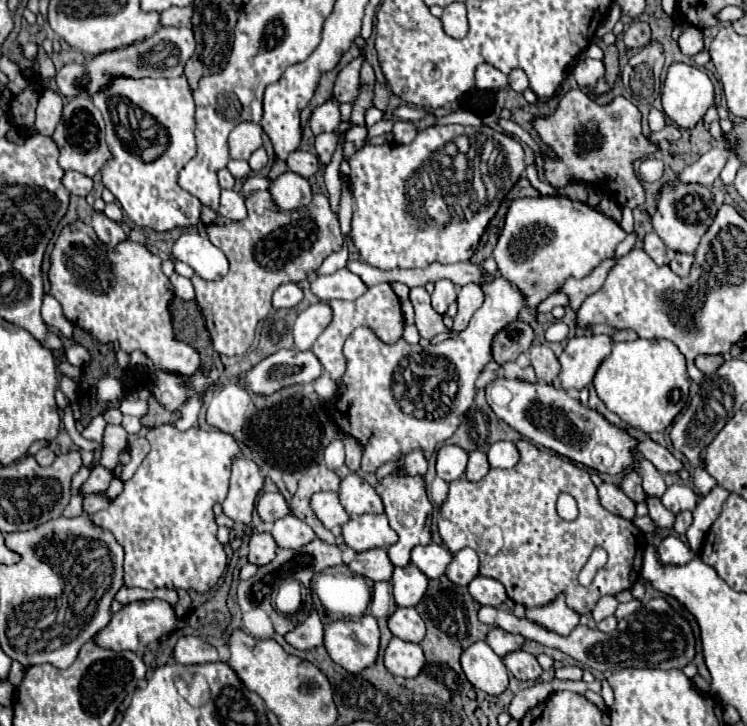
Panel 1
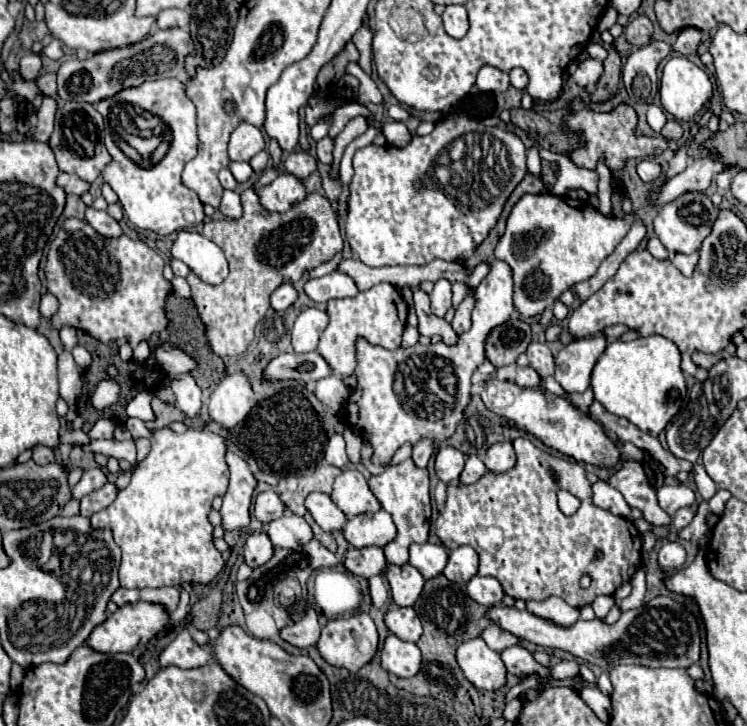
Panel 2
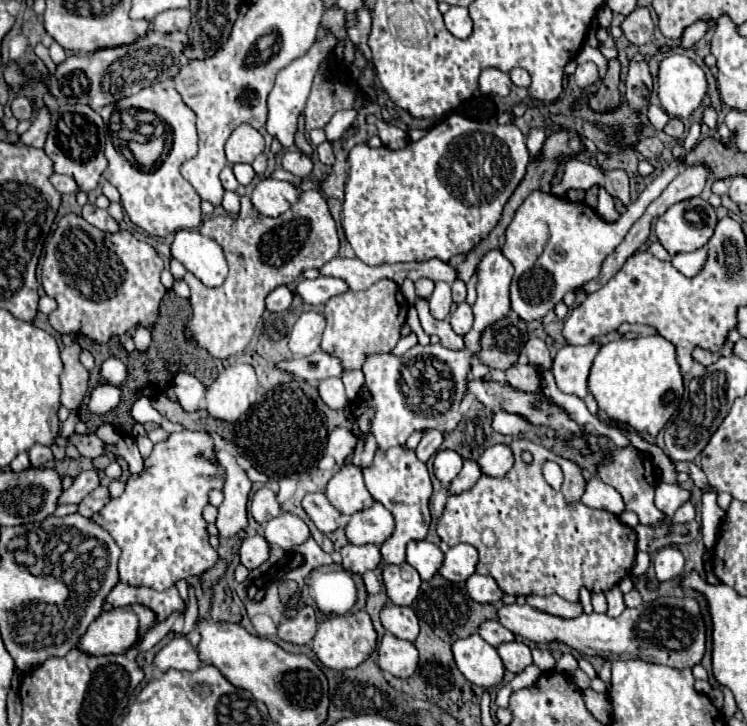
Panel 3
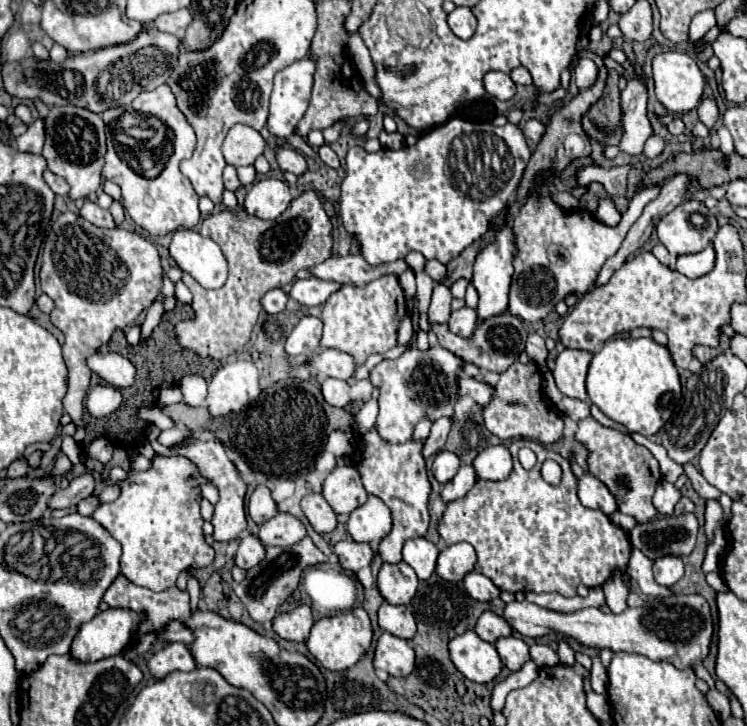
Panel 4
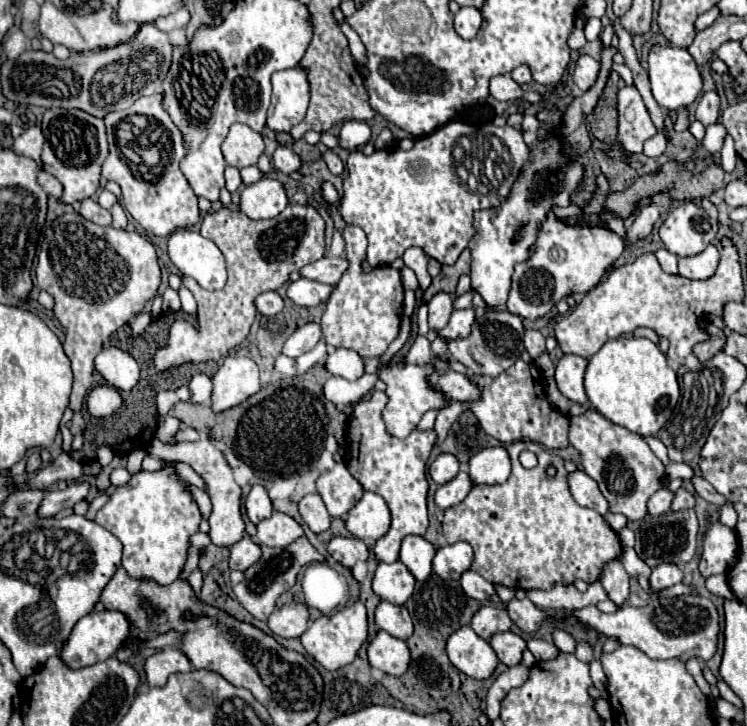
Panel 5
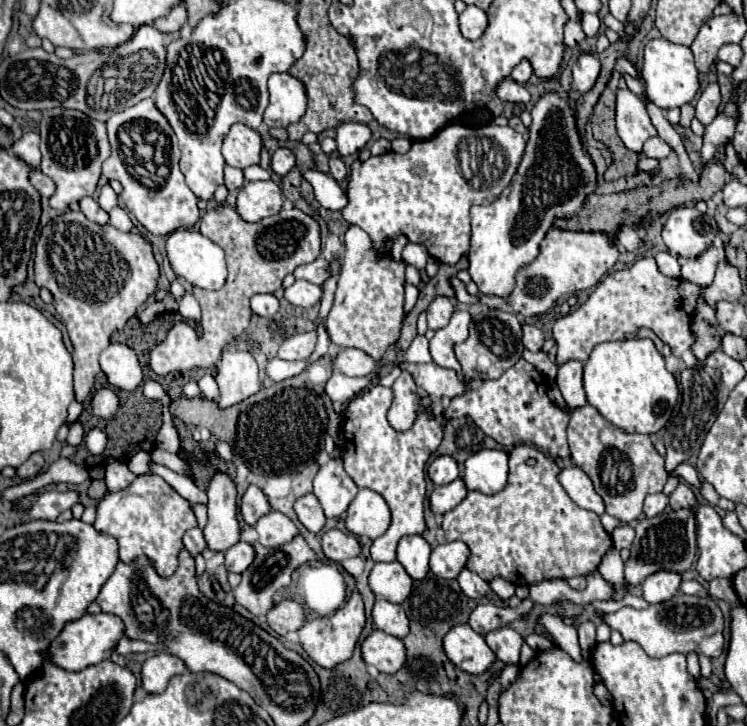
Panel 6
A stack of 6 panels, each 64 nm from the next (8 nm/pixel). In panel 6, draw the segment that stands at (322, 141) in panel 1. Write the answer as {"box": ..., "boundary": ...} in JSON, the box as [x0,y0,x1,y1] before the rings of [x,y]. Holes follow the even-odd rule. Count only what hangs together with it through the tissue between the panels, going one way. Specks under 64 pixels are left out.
{"box":[330,154,346,182],"boundary":[[[332,154],[330,156],[330,176],[334,178],[334,180],[338,180],[338,182],[342,182],[344,178],[346,178],[346,166],[344,166],[344,162],[342,162],[342,158],[340,156],[336,156],[336,154]]]}

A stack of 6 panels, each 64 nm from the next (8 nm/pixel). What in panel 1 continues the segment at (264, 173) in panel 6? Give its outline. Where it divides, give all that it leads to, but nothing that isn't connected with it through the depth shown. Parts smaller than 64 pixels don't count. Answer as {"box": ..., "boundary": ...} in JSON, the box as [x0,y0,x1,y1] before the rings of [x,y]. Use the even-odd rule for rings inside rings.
{"box":[228,160,250,178],"boundary":[[[230,160],[228,162],[228,170],[232,172],[234,178],[246,178],[250,174],[250,166],[244,160]]]}

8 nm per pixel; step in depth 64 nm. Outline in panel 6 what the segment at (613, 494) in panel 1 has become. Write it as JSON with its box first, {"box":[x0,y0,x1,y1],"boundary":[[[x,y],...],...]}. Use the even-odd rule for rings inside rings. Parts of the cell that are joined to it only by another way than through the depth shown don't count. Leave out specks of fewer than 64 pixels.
{"box":[560,464,604,514],"boundary":[[[574,464],[566,466],[560,472],[560,484],[564,486],[564,490],[568,492],[568,496],[586,510],[592,510],[596,514],[604,514],[604,500],[596,494],[592,480]]]}

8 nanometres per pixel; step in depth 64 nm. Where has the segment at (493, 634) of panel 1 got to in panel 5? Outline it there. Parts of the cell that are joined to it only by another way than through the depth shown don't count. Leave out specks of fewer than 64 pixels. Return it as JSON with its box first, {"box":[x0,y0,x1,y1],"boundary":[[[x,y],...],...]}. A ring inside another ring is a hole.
{"box":[472,606,512,640],"boundary":[[[486,606],[486,608],[480,608],[474,618],[472,618],[472,630],[484,638],[484,640],[490,640],[492,634],[498,634],[498,632],[508,632],[510,626],[512,626],[512,620],[508,618],[508,612],[506,610],[498,610],[498,608],[492,608],[492,606]]]}

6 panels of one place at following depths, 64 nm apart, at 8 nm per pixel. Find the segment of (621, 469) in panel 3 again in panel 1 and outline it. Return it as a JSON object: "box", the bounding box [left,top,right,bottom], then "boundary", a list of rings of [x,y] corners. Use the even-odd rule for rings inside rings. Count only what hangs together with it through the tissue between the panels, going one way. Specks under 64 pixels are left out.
{"box":[620,470,676,528],"boundary":[[[628,470],[620,488],[622,488],[634,502],[638,502],[638,494],[634,494],[634,490],[642,492],[642,486],[640,486],[640,484],[642,484],[642,478],[638,476],[638,472],[636,472],[636,470]],[[644,498],[648,502],[648,514],[660,528],[672,528],[672,522],[676,522],[676,516],[664,508],[664,504],[658,498]]]}

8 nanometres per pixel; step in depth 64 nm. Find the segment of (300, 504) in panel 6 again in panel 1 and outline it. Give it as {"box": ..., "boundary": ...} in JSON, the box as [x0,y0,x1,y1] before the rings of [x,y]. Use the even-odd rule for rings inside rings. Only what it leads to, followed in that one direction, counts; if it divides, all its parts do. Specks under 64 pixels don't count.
{"box":[312,492,350,530],"boundary":[[[318,492],[312,496],[312,508],[316,516],[322,520],[322,524],[330,530],[338,530],[342,524],[350,520],[348,512],[344,510],[340,502],[338,492]]]}

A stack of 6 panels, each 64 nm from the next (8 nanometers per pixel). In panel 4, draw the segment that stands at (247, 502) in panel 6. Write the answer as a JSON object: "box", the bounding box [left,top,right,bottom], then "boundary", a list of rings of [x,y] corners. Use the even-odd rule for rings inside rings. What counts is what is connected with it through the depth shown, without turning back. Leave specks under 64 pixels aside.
{"box":[248,486,278,524],"boundary":[[[258,486],[248,502],[248,514],[256,524],[264,524],[268,518],[278,514],[276,502],[272,500],[272,492],[266,486]]]}

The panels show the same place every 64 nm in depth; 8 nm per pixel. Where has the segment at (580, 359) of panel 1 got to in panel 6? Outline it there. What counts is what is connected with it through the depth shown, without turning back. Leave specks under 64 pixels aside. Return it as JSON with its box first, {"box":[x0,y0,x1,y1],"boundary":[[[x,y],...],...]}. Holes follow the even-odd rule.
{"box":[556,360,588,410],"boundary":[[[576,360],[564,362],[558,366],[556,384],[570,410],[576,410],[576,408],[588,404],[584,388],[582,388],[582,370],[584,370],[584,364],[576,362]]]}

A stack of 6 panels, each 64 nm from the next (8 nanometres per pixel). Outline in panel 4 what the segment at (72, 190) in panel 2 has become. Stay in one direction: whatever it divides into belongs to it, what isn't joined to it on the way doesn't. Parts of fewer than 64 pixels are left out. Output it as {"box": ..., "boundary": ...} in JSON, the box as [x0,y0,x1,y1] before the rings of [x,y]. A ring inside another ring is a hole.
{"box":[44,170,68,196],"boundary":[[[50,170],[44,172],[44,182],[56,192],[56,196],[66,196],[66,194],[68,194],[68,184],[64,182],[64,178],[52,174]]]}

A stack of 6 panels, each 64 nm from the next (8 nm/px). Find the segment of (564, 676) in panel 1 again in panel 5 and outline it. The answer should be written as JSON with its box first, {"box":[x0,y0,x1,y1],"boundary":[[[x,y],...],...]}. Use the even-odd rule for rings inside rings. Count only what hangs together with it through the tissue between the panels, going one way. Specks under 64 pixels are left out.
{"box":[554,628,576,654],"boundary":[[[560,628],[554,630],[554,646],[556,646],[562,654],[574,654],[574,650],[576,650],[574,638],[572,638],[568,632],[560,630]]]}

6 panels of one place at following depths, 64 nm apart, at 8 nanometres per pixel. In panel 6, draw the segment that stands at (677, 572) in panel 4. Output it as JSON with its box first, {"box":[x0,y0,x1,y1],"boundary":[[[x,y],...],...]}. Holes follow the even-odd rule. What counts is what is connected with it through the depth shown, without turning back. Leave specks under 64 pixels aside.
{"box":[642,570,680,604],"boundary":[[[660,570],[660,574],[652,574],[642,582],[642,592],[650,604],[658,604],[670,600],[678,592],[678,586],[680,586],[680,574]]]}

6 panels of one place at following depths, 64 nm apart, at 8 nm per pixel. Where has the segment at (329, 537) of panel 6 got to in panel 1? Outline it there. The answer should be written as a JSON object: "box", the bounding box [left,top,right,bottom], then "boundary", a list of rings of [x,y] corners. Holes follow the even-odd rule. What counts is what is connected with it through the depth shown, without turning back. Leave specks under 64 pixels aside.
{"box":[348,548,392,582],"boundary":[[[372,548],[362,554],[356,554],[356,558],[348,564],[352,572],[370,578],[372,582],[390,582],[392,580],[392,562],[388,558],[388,552],[384,548]]]}

